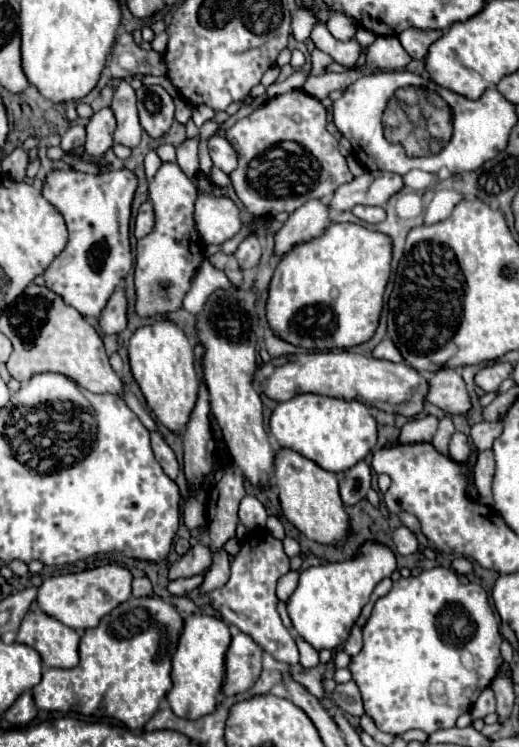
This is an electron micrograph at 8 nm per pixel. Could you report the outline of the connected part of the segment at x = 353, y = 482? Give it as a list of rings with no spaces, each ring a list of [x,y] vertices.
[[[364,460],[344,472],[338,472],[340,496],[342,496],[344,506],[354,506],[360,500],[364,500],[370,488],[370,480],[372,480],[370,466]]]

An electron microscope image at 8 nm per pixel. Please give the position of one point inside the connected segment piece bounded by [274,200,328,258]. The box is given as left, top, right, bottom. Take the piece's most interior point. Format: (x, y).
(309, 221)

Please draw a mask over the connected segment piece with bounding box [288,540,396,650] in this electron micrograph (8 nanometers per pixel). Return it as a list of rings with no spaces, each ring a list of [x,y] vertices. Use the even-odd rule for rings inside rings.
[[[366,540],[360,546],[358,558],[342,560],[342,562],[328,562],[300,572],[298,588],[288,600],[288,614],[292,618],[294,630],[310,642],[316,650],[328,648],[336,650],[350,634],[356,618],[360,616],[362,606],[370,600],[374,586],[390,576],[396,570],[396,556],[394,552],[376,540]]]

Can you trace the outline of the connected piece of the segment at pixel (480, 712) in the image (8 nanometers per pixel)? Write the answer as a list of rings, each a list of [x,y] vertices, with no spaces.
[[[486,688],[480,698],[476,700],[476,704],[472,706],[472,722],[478,718],[484,718],[486,714],[496,712],[496,700],[494,700],[494,692],[490,688]]]

